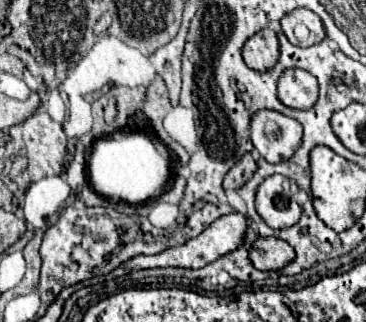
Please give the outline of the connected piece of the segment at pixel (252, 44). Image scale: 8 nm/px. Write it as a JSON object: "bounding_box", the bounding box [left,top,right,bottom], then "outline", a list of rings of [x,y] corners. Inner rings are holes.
{"bounding_box":[242,29,278,71],"outline":[[[262,29],[254,33],[242,47],[244,63],[254,71],[266,71],[278,61],[278,39],[272,29]]]}

